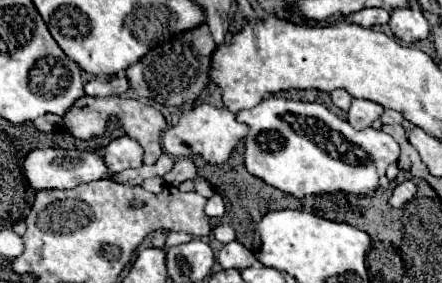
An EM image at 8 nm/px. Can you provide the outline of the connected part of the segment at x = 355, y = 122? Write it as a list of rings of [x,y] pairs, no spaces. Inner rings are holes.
[[[353,99],[351,103],[351,109],[347,113],[347,121],[355,127],[355,129],[365,129],[365,127],[371,127],[371,123],[375,119],[379,119],[383,115],[383,107],[373,103],[373,101],[367,101],[367,99]]]

